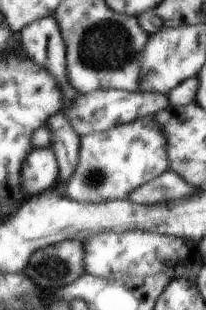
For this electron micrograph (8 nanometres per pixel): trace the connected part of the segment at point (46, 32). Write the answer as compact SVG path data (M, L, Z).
M54 16L38 19L19 33L23 53L55 81L62 93L62 111L72 107L79 92L69 83L66 45Z

